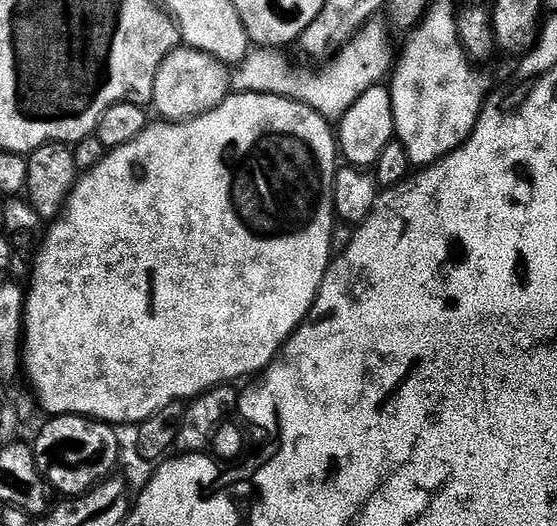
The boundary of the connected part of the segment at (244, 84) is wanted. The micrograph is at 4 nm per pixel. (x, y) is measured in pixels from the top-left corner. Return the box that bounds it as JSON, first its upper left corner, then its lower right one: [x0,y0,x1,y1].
[232,23,391,121]

